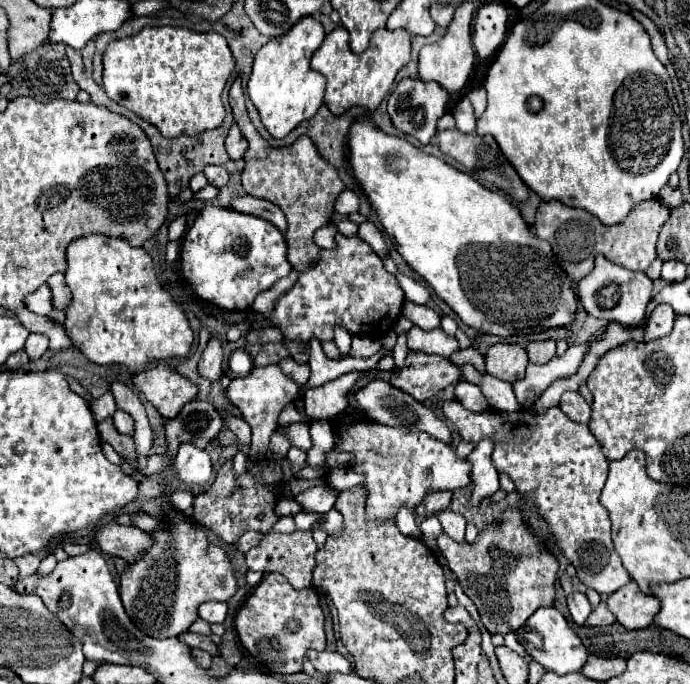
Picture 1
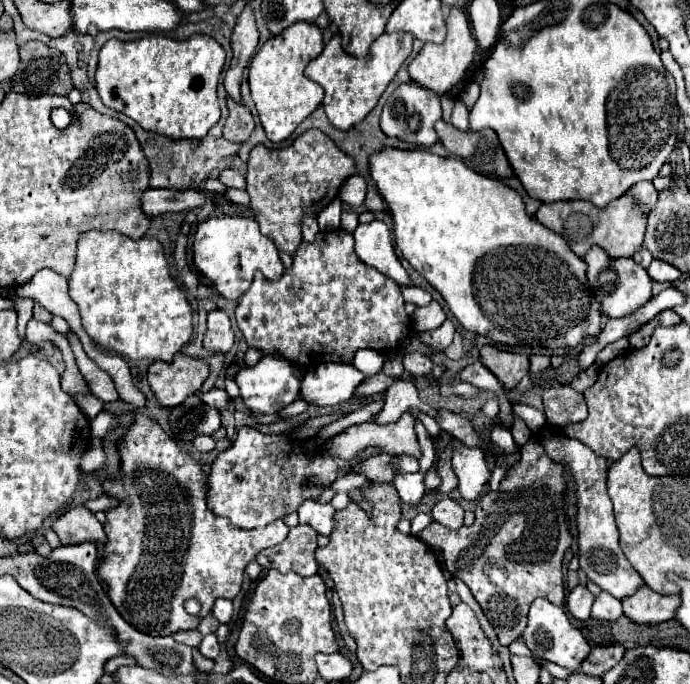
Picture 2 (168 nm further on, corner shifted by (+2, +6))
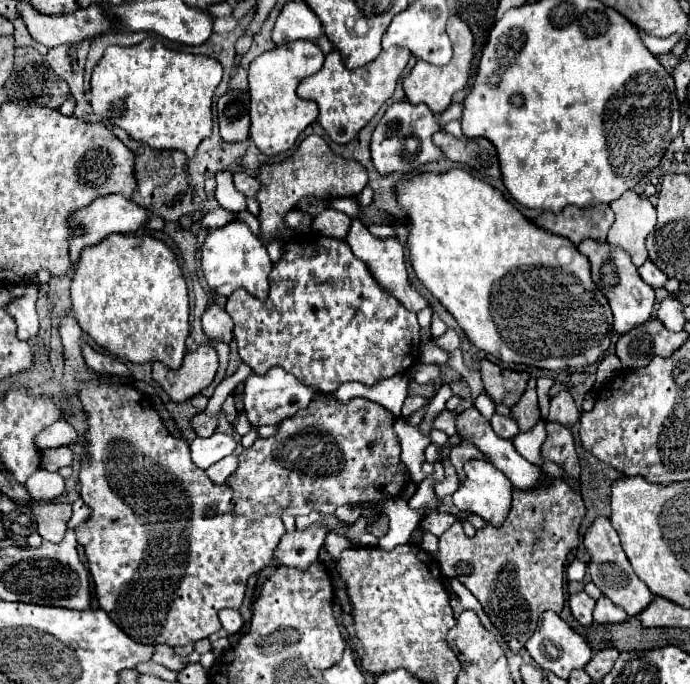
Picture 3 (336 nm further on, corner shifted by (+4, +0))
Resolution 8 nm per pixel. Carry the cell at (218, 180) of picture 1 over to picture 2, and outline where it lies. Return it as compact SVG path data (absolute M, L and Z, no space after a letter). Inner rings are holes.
M224 169L224 171L220 171L218 181L222 181L226 187L246 189L246 181L244 181L244 177L242 177L238 171L234 171L234 169Z

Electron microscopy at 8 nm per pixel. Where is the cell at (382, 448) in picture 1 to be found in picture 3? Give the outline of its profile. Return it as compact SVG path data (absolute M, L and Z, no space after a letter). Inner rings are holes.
M484 459L468 461L464 465L464 473L466 473L466 481L452 495L454 505L464 513L480 515L486 523L492 523L494 527L502 527L512 503L512 483L508 481L508 477L502 471L498 471L490 461L484 461Z

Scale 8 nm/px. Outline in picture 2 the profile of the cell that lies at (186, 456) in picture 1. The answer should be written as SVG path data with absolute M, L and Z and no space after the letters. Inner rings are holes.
M200 435L200 437L196 437L196 439L192 441L192 445L194 445L200 453L210 453L210 451L216 447L214 439L208 437L208 435Z

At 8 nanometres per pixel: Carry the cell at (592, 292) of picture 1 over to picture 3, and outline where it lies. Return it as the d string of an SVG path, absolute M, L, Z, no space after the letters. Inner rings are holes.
M584 239L578 245L578 251L588 257L590 265L592 265L592 279L596 281L600 291L610 301L610 307L614 313L614 331L618 335L624 335L630 329L642 325L652 315L656 299L654 299L654 289L642 281L642 277L638 275L634 263L630 259L630 255L624 249L618 249L606 241L600 243L594 239Z

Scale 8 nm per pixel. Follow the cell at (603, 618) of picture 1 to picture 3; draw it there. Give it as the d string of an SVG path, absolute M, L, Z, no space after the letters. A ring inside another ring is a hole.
M600 597L596 601L596 609L594 609L594 621L596 623L622 623L626 621L626 613L622 607L614 605L608 597Z

